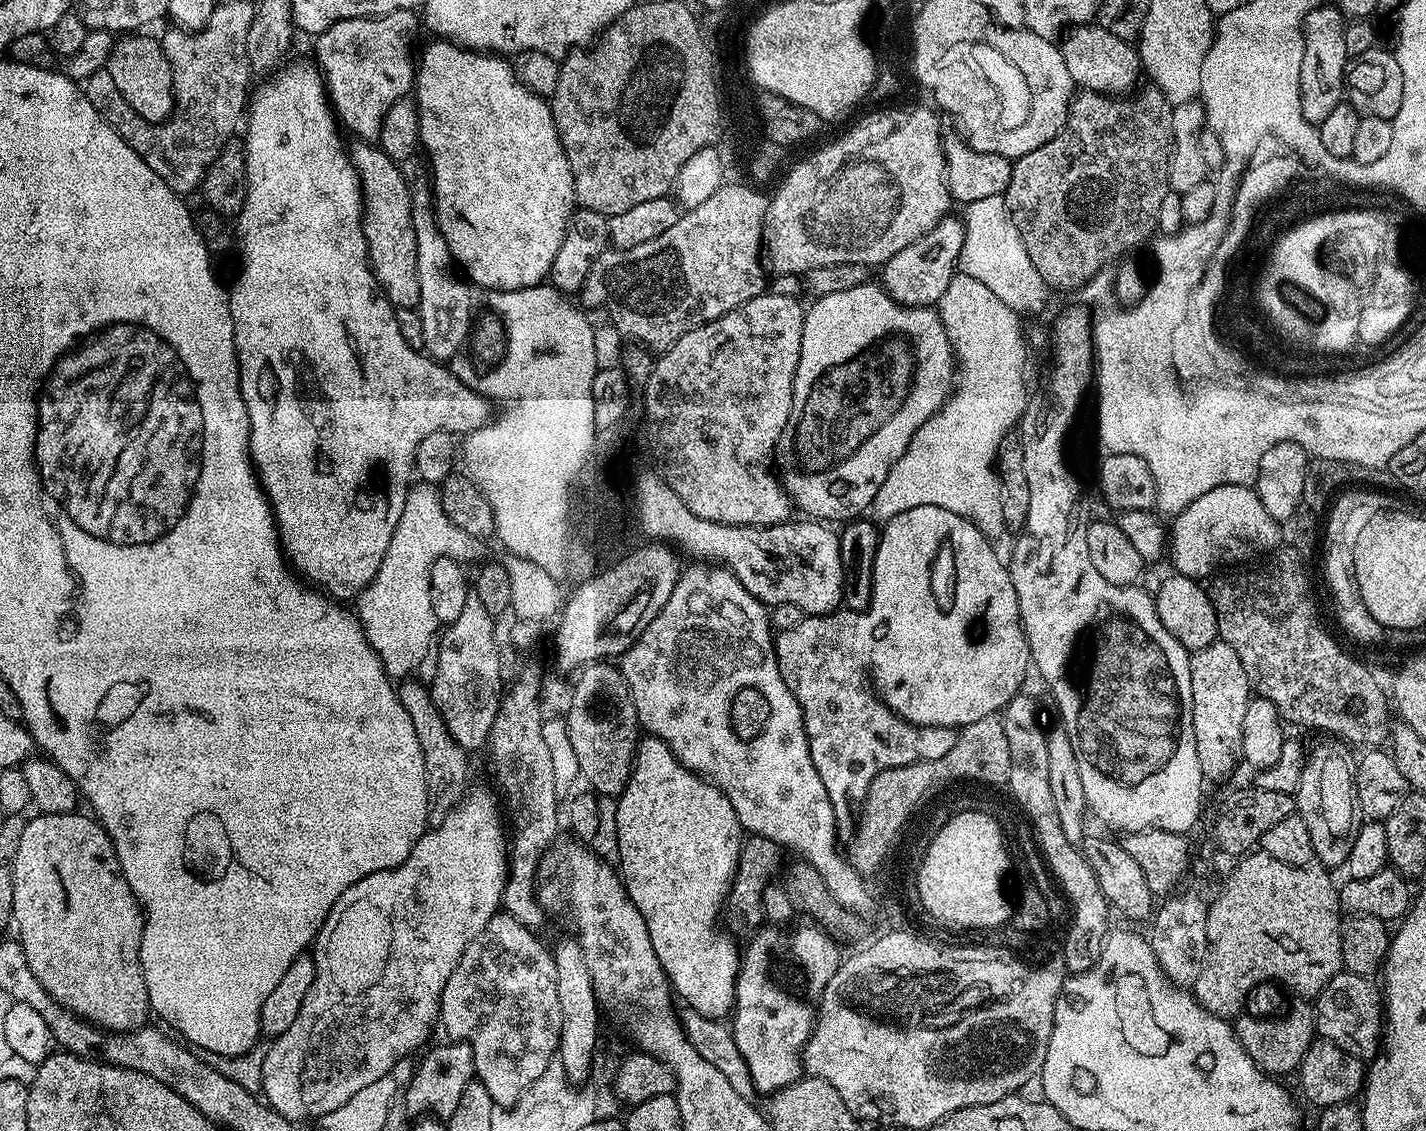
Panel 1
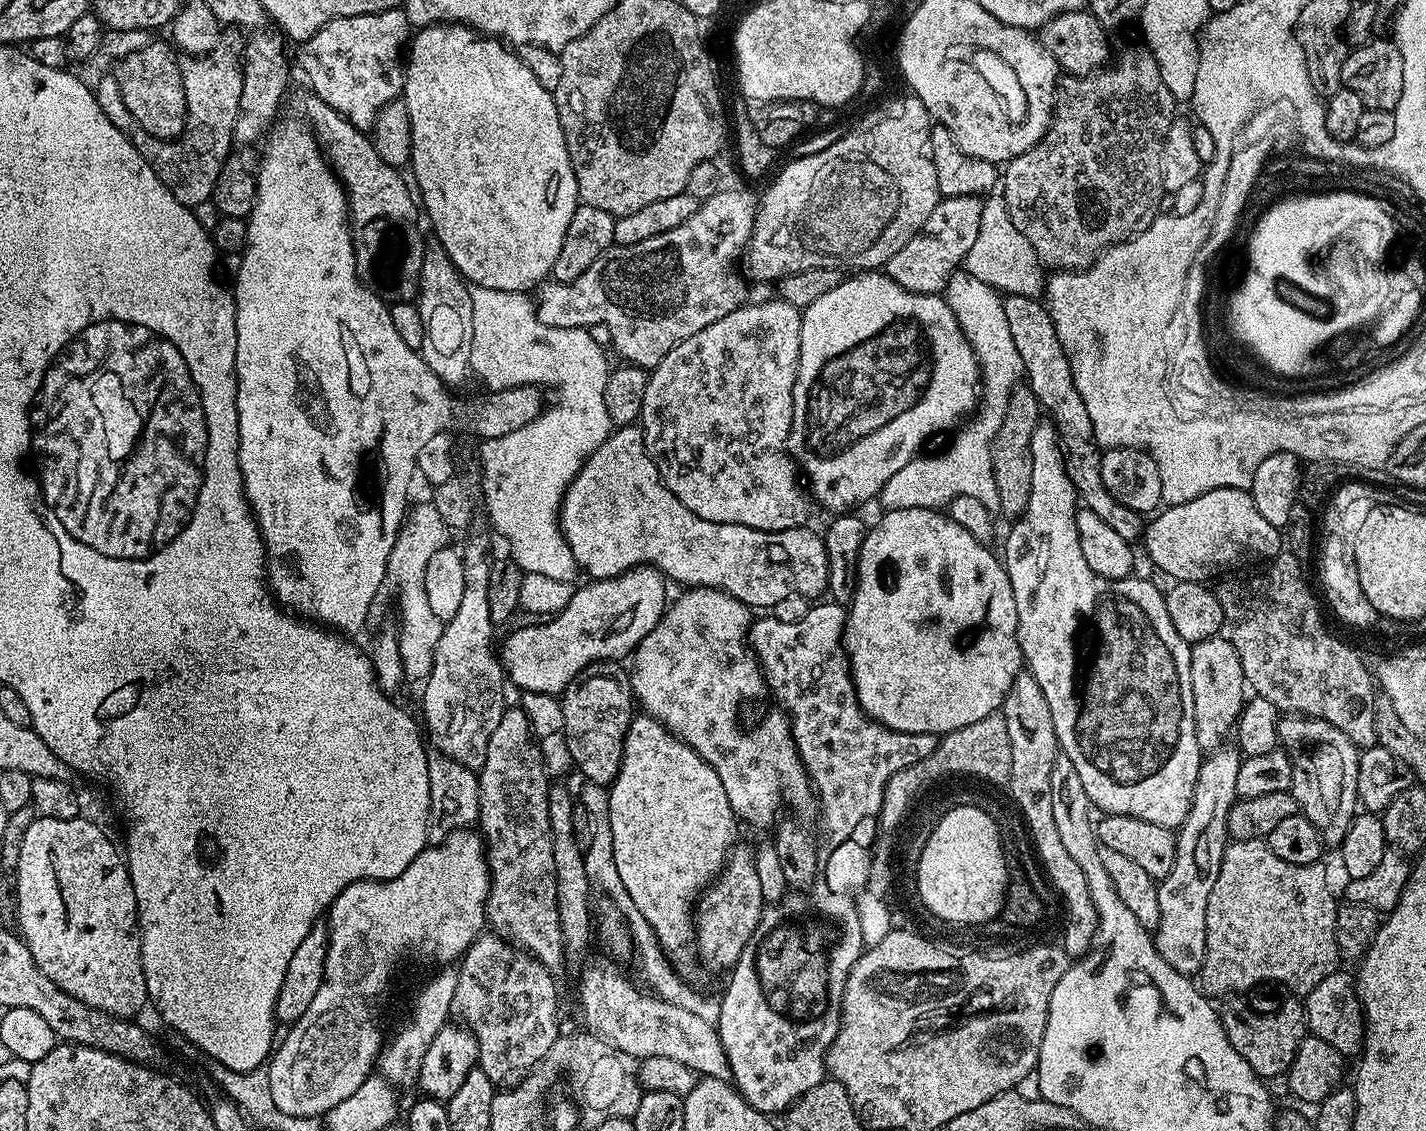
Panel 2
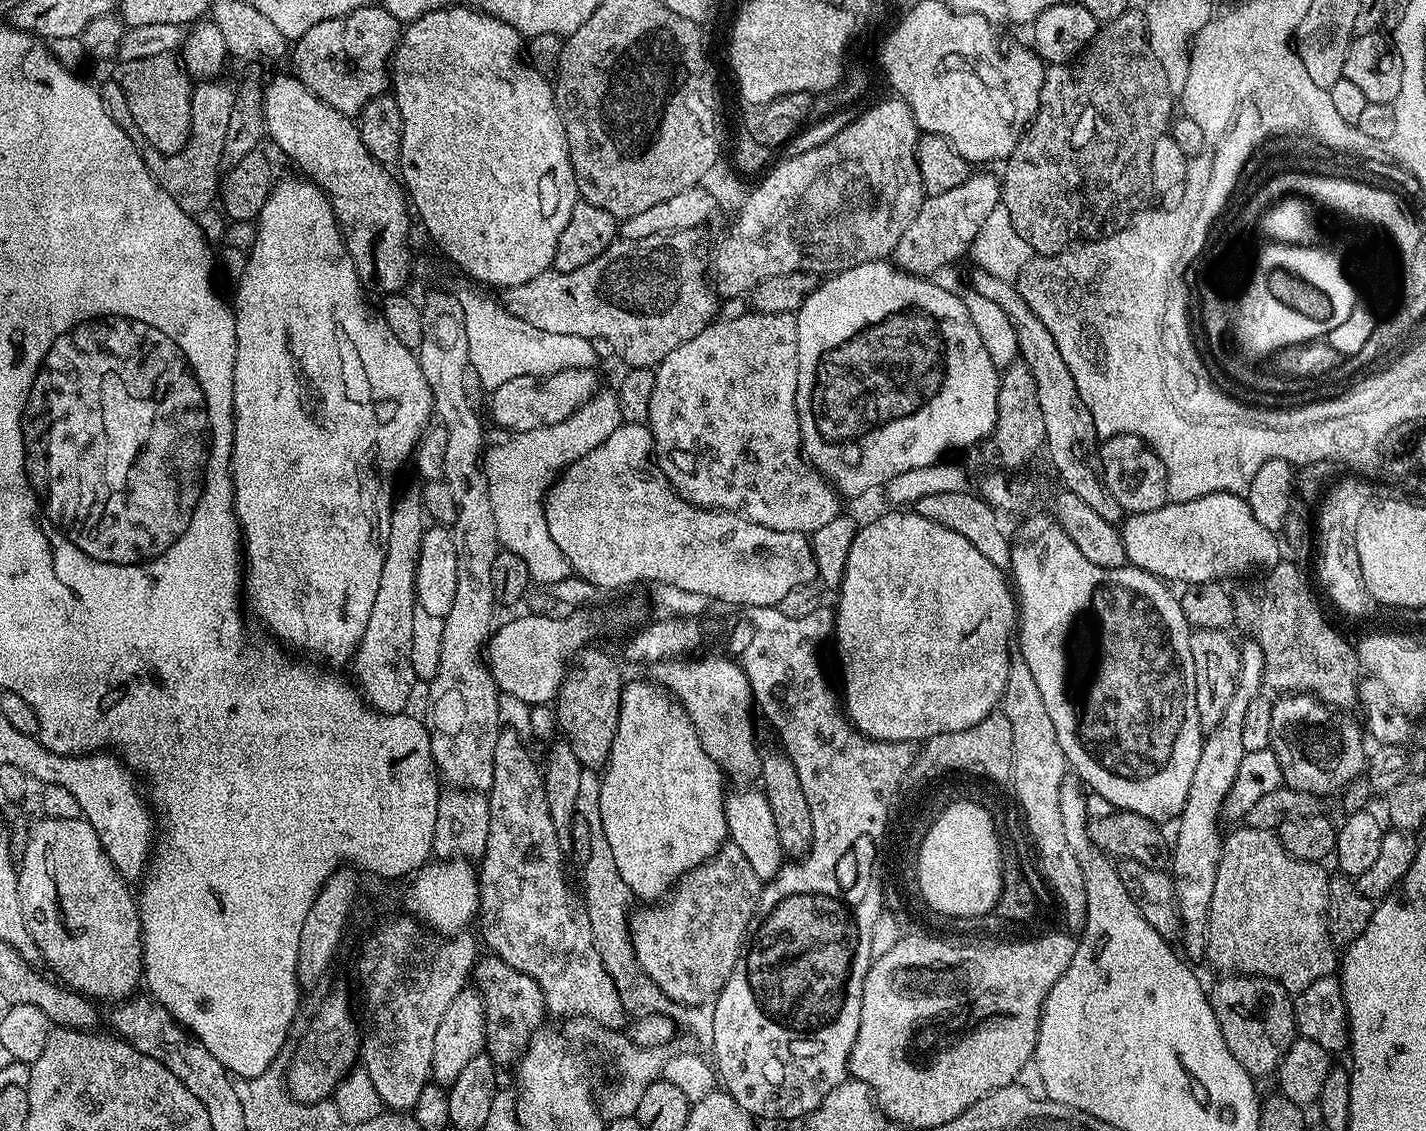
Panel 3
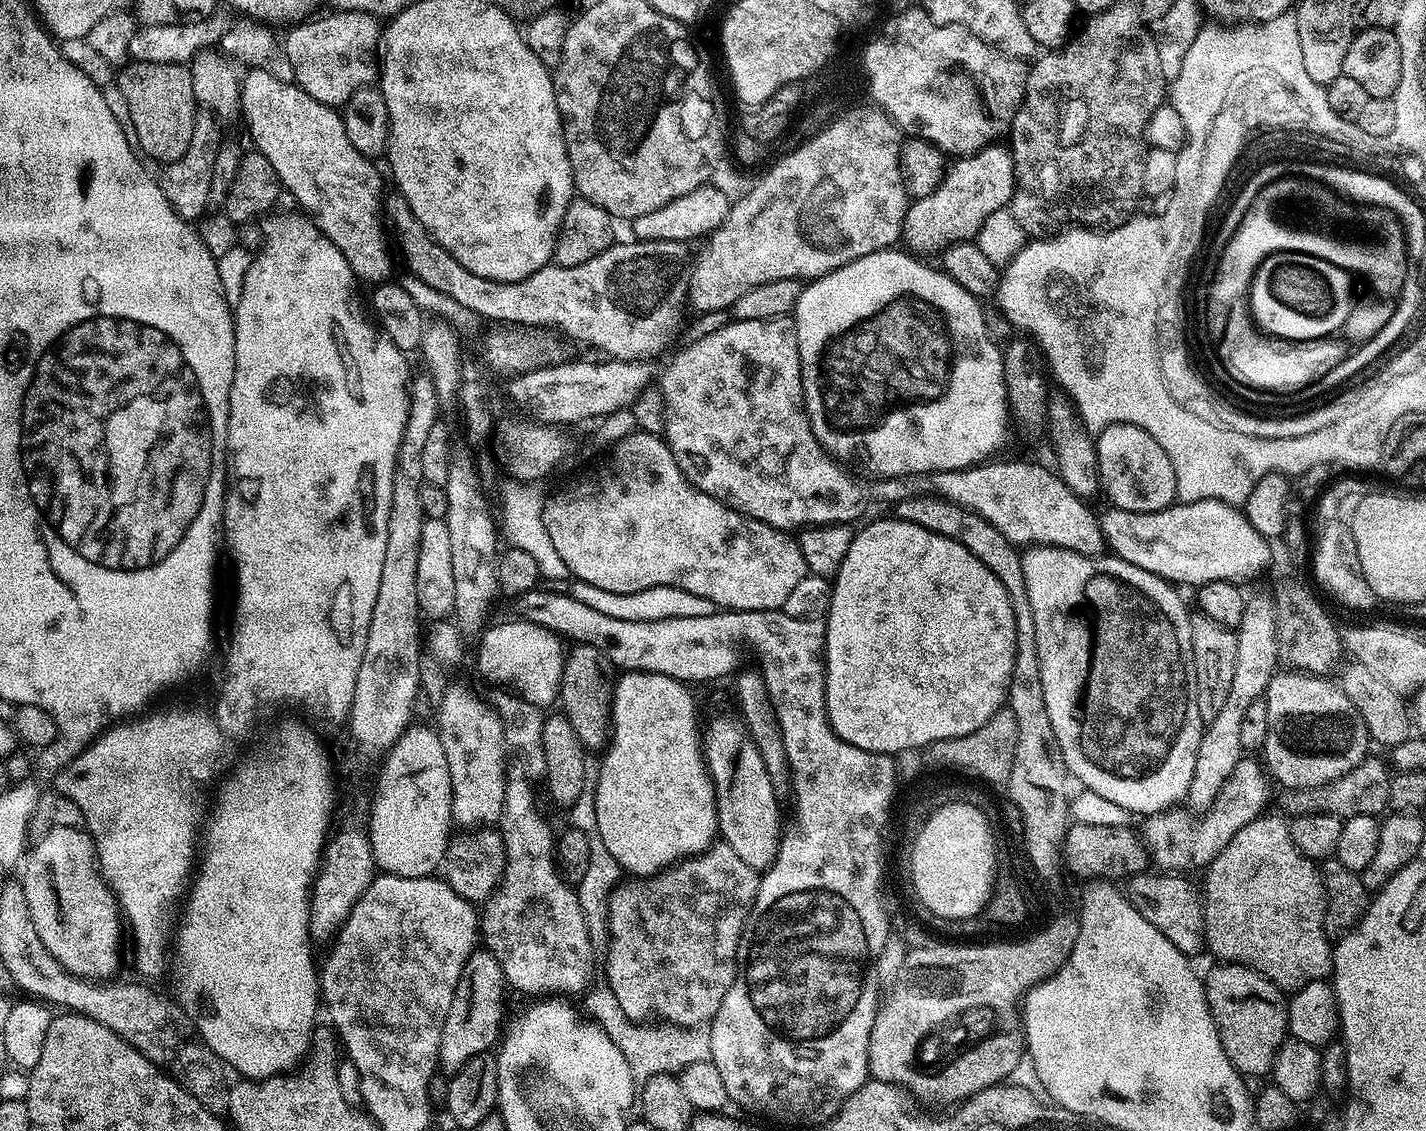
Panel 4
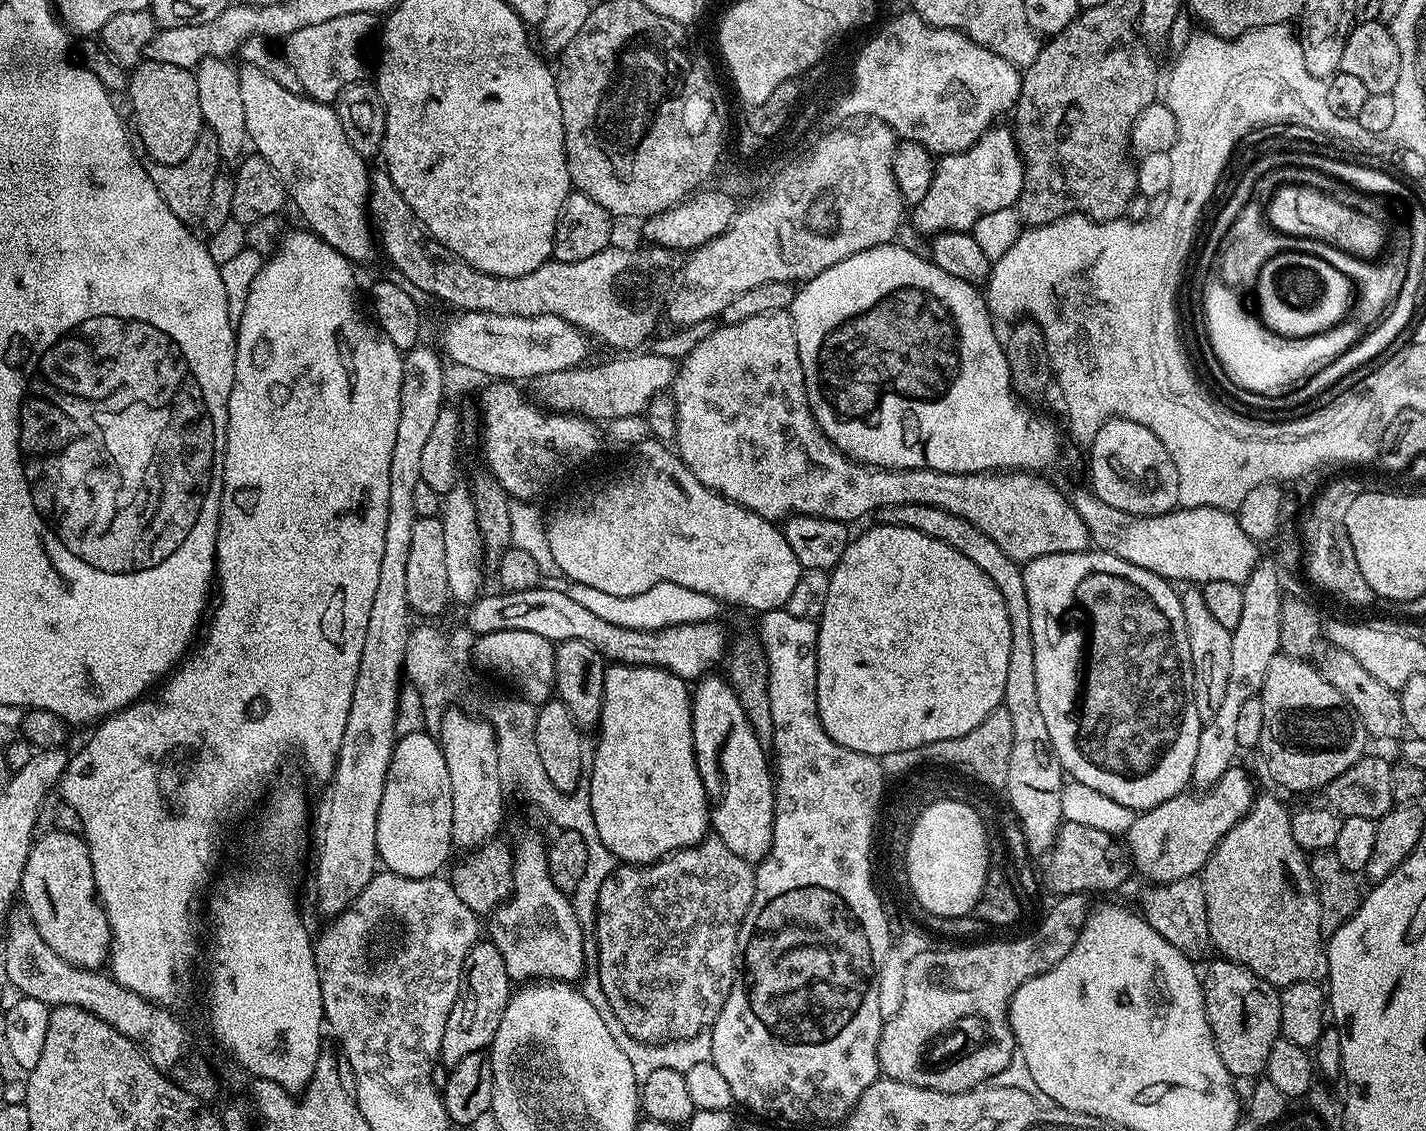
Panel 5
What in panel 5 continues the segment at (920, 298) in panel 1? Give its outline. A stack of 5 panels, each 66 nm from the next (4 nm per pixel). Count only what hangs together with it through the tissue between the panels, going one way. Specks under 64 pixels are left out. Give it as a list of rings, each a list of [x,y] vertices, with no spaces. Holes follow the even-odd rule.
[[[993,126],[974,142],[965,152],[955,152],[936,160],[936,173],[930,182],[930,190],[926,190],[926,198],[918,202],[912,209],[912,224],[920,232],[935,234],[937,232],[971,232],[973,226],[986,214],[994,214],[994,210],[1011,208],[1020,199],[1024,188],[1024,161],[1016,148],[1016,138],[1011,127]]]

